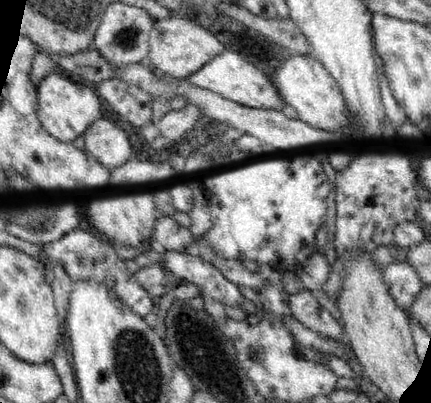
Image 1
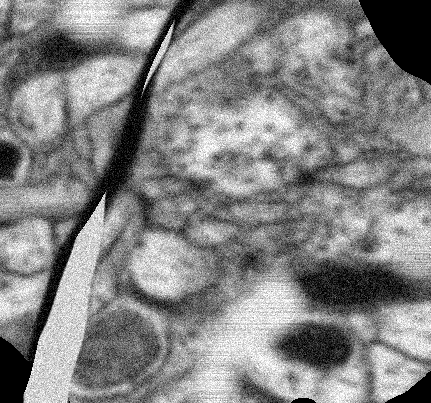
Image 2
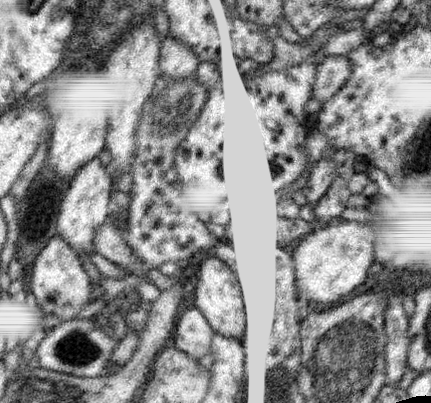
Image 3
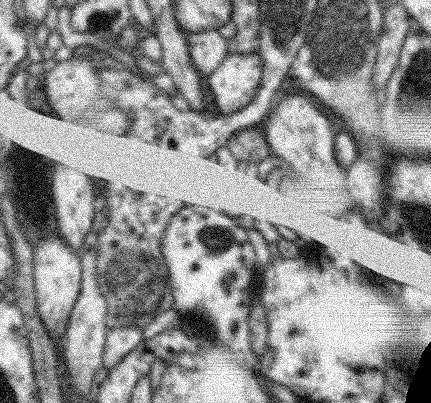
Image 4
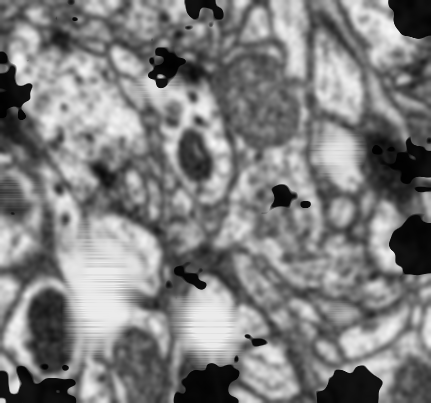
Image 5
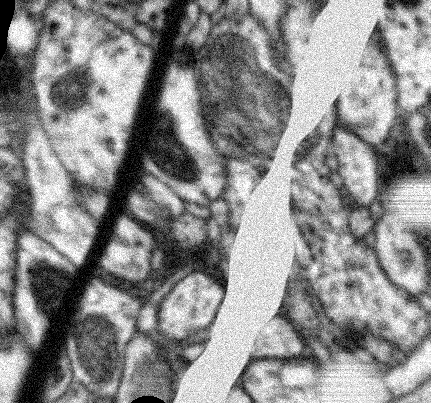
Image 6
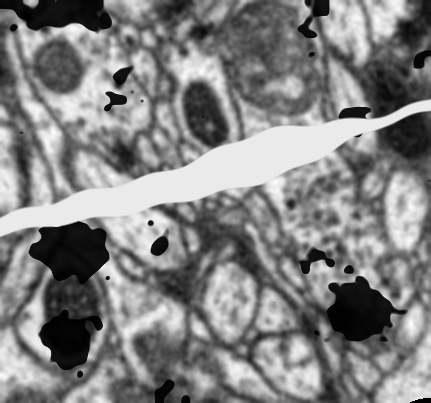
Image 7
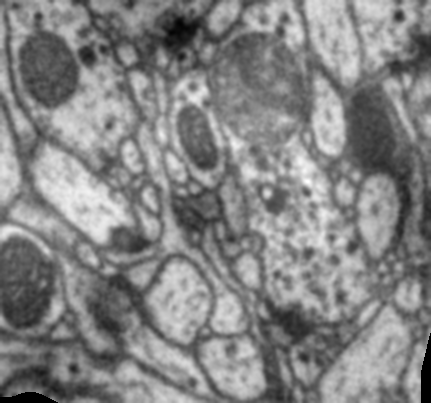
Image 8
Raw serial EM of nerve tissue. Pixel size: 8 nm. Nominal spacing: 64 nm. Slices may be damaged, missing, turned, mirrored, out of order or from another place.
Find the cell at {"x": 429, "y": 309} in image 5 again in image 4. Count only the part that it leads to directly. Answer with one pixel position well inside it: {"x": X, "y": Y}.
{"x": 36, "y": 0}

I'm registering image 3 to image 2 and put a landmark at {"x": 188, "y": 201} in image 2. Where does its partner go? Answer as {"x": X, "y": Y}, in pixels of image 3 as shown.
{"x": 286, "y": 209}

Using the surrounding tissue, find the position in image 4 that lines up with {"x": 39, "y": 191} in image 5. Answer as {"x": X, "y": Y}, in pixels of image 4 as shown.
{"x": 393, "y": 225}

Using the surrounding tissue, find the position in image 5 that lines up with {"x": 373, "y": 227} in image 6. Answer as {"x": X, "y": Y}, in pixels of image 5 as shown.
{"x": 367, "y": 206}

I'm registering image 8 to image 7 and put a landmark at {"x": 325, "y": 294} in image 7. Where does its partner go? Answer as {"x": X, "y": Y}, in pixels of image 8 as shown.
{"x": 282, "y": 295}

